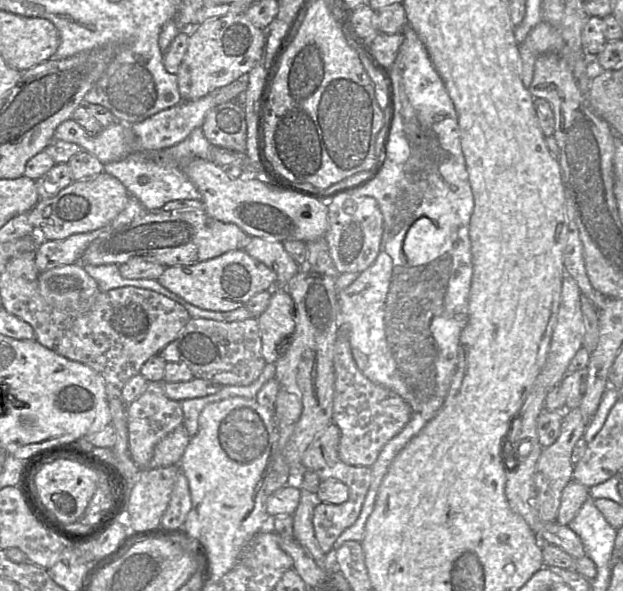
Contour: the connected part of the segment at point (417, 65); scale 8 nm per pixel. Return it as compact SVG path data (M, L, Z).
M407 24L402 31L402 35L404 37L403 42L393 65L390 67L394 87L395 113L390 129L384 167L372 182L344 192L349 192L355 196L369 196L377 201L383 216L383 236L381 239L380 251L372 265L361 272L352 284L338 292L338 302L339 330L340 326L346 326L346 333L348 333L352 356L357 367L370 381L384 386L402 397L411 407L411 417L403 429L390 439L381 449L375 463L371 467L371 482L360 514L355 523L339 535L333 545L333 549L329 553L330 556L333 556L335 550L345 541L362 541L365 532L365 524L374 508L379 487L390 464L405 445L421 431L441 408L457 368L460 333L469 320L469 295L473 278L470 220L474 210L474 197L470 186L465 158L462 152L458 117L453 101L450 98L441 77L435 70L428 52L417 33Z

